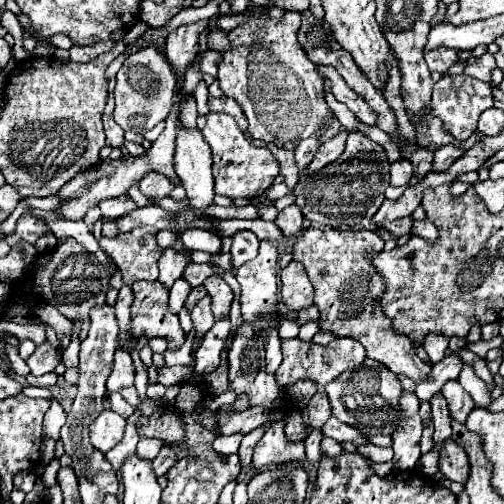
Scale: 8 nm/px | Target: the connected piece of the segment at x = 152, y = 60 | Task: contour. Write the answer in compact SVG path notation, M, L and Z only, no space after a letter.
M145 47L133 55L129 55L123 63L123 67L117 73L115 81L115 121L123 127L123 131L135 131L143 133L147 129L153 129L159 121L167 117L173 105L177 79L171 71L171 65L165 57L165 53L157 51L155 47Z

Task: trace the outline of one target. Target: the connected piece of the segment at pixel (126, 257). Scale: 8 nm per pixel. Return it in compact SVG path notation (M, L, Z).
M137 227L129 233L119 233L115 237L101 237L101 249L117 263L123 273L123 281L133 285L133 281L157 277L157 259L161 247L155 243L157 229Z

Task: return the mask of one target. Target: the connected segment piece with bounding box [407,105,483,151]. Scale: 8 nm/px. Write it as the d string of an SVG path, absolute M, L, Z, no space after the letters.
M427 105L423 109L423 117L419 117L417 121L417 115L413 119L413 115L409 115L407 111L407 117L411 121L411 125L415 127L415 133L417 133L417 143L421 147L443 147L443 145L455 145L463 151L469 151L471 147L475 147L475 143L479 143L483 139L483 133L475 131L469 139L465 141L459 141L455 139L447 129L443 129L443 121L439 117L433 115L433 109L431 105Z

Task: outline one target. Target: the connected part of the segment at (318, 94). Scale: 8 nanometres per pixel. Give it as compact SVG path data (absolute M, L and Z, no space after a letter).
M287 11L283 21L259 21L251 19L241 23L229 33L231 47L223 51L223 61L219 63L219 83L225 97L235 99L247 115L249 133L255 139L271 141L277 147L283 147L283 137L309 137L315 131L323 129L321 141L327 141L343 131L339 119L333 115L325 101L325 87L321 77L317 77L315 65L309 61L307 53L301 49L297 41L297 31L301 27L299 13Z

